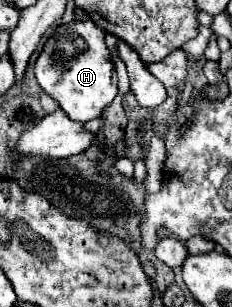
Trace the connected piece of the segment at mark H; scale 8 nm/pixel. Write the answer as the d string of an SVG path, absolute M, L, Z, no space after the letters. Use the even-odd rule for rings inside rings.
M91 19L59 25L47 39L35 63L35 77L45 93L49 93L59 107L79 123L97 119L101 111L117 95L117 73L109 49L105 45L105 31Z

